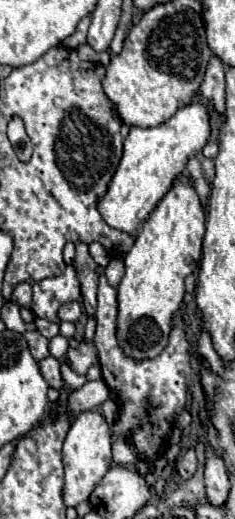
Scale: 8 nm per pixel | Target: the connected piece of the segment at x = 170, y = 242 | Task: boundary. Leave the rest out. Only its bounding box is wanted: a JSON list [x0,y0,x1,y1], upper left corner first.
[117,176,205,362]

